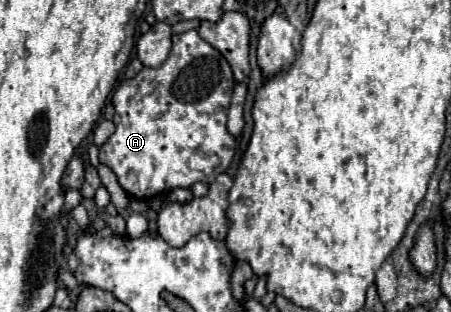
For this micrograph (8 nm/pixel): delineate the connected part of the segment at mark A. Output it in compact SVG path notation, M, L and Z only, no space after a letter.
M196 30L176 34L166 62L156 68L142 68L134 80L122 80L112 94L116 132L102 144L100 162L110 166L118 176L120 186L132 198L152 198L172 188L190 188L196 182L214 182L218 174L226 172L234 158L236 140L226 130L226 110L230 104L234 78L224 56L200 38Z

